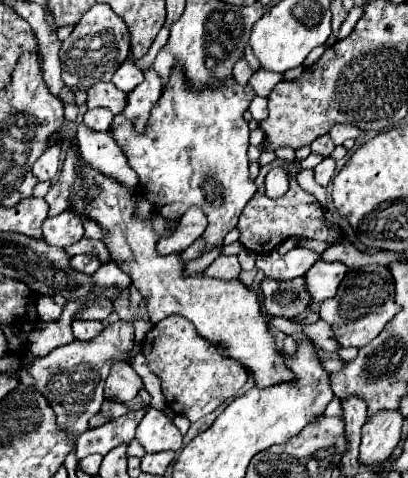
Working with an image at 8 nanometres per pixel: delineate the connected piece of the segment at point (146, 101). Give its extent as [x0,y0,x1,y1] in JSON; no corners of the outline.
[124,67,162,133]

